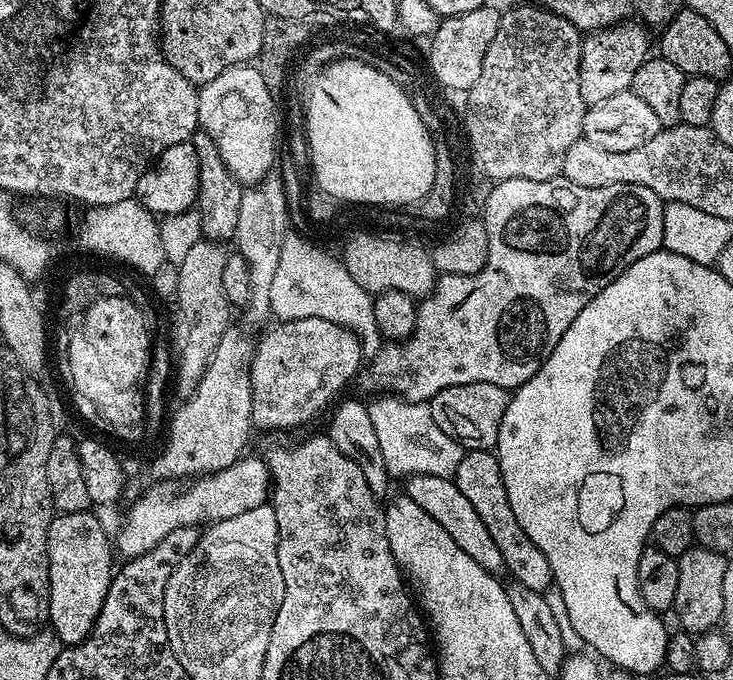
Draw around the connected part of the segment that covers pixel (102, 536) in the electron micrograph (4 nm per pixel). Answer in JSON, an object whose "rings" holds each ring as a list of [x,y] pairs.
{"rings":[[[95,511],[62,512],[53,515],[48,535],[50,562],[50,610],[48,624],[61,645],[81,644],[96,625],[102,602],[112,585],[114,544],[110,532],[95,516]]]}

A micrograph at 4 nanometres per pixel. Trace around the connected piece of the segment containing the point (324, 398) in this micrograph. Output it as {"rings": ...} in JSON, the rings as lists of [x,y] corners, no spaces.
{"rings":[[[326,318],[286,320],[275,326],[277,328],[270,329],[261,340],[258,340],[256,353],[252,355],[252,422],[257,429],[296,428],[299,424],[314,419],[328,403],[331,405],[341,395],[339,392],[351,382],[352,375],[359,370],[360,360],[362,361],[360,339],[350,328],[326,322]]]}

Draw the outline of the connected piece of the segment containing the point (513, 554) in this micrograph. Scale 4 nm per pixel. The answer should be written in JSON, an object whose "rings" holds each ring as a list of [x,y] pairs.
{"rings":[[[473,448],[465,451],[462,462],[457,464],[458,470],[454,479],[458,490],[462,490],[462,495],[474,505],[474,511],[478,513],[478,518],[482,518],[483,524],[486,525],[486,531],[494,537],[498,550],[502,550],[502,558],[504,559],[507,575],[512,575],[511,579],[515,583],[526,586],[529,590],[547,592],[549,588],[553,587],[550,562],[546,562],[546,554],[542,554],[542,550],[538,550],[538,546],[534,546],[534,542],[530,542],[530,537],[526,535],[526,530],[522,530],[518,518],[514,518],[514,510],[510,507],[510,498],[506,498],[506,482],[502,482],[502,470],[496,461],[495,451]]]}

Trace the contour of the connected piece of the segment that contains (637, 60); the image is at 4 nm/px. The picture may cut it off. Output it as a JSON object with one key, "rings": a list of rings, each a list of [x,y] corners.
{"rings":[[[625,22],[623,24],[612,24],[609,28],[599,28],[597,32],[589,32],[583,37],[582,62],[578,74],[578,87],[582,90],[582,98],[585,105],[594,102],[602,102],[613,94],[622,94],[631,89],[634,82],[634,74],[638,74],[638,66],[649,59],[648,52],[649,29],[639,22]]]}

